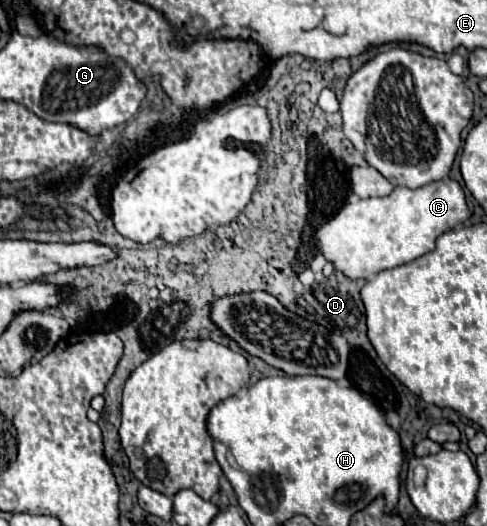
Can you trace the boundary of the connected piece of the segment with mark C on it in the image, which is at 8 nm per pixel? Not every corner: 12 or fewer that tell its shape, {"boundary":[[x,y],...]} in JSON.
{"boundary":[[457,181],[350,194],[317,227],[349,279],[415,261],[469,219]]}

